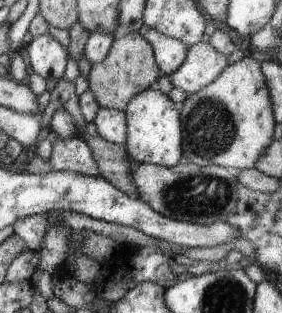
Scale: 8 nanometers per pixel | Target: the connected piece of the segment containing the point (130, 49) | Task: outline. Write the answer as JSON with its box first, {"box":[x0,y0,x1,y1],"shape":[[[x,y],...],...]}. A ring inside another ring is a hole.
{"box":[87,32,161,111],"shape":[[[133,32],[115,36],[108,56],[92,66],[87,78],[89,90],[101,107],[124,111],[131,98],[143,90],[156,87],[161,75],[152,46],[138,32]]]}

